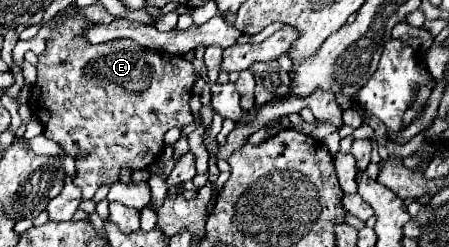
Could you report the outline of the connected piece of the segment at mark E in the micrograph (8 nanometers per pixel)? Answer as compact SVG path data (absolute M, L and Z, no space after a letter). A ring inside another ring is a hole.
M79 16L63 18L59 28L47 40L45 52L39 56L37 64L37 88L31 86L29 108L43 124L43 134L57 142L59 148L75 158L77 172L71 178L81 190L83 200L93 198L99 186L115 184L121 178L121 170L147 170L163 154L165 132L173 126L189 126L195 118L191 114L189 100L193 96L193 84L199 72L193 70L179 54L163 54L145 50L131 40L115 40L105 44L87 42L81 32L87 28L87 20Z

